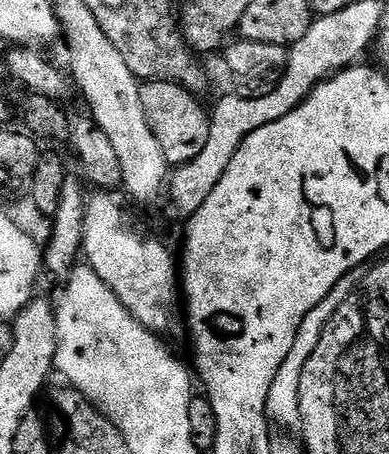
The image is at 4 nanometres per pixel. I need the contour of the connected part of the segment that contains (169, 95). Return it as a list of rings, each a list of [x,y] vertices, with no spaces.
[[[146,81],[141,87],[143,99],[143,115],[147,115],[147,123],[151,126],[151,135],[159,139],[159,147],[171,167],[187,165],[195,155],[207,147],[207,135],[211,113],[200,105],[194,94],[188,93],[175,83],[162,81]]]

